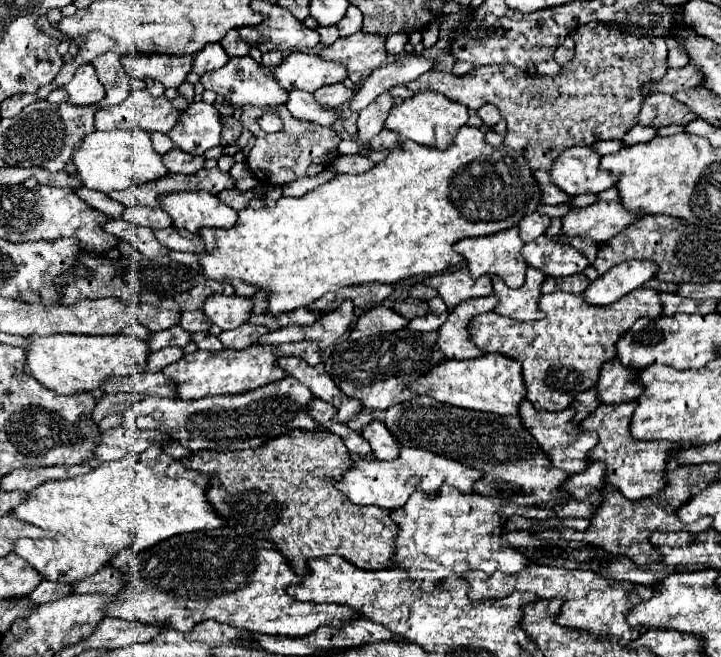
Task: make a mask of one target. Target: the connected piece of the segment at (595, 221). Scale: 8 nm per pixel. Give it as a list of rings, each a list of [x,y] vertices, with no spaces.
[[[599,201],[585,209],[573,209],[563,217],[563,233],[571,237],[589,237],[597,243],[605,243],[625,227],[641,219],[643,215],[629,215],[629,211],[619,201]]]

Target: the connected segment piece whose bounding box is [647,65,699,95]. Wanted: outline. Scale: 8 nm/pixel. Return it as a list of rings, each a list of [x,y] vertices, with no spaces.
[[[685,65],[681,69],[669,69],[667,75],[653,83],[653,85],[647,85],[647,93],[669,93],[669,95],[675,95],[677,91],[683,91],[683,89],[689,89],[689,87],[697,87],[699,85],[699,73],[695,71],[695,67],[691,65]]]

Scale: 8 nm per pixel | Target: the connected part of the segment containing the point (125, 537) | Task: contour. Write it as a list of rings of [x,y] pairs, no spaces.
[[[149,447],[139,455],[101,463],[95,471],[87,475],[43,483],[29,493],[25,503],[13,509],[13,515],[41,529],[55,531],[55,537],[45,537],[37,543],[33,539],[17,539],[15,553],[23,557],[33,569],[37,569],[47,581],[75,583],[99,573],[123,549],[133,549],[135,553],[139,553],[175,535],[225,527],[225,519],[215,513],[211,503],[207,503],[205,493],[209,479],[211,477],[205,473],[187,469],[181,461],[169,457],[161,447]]]

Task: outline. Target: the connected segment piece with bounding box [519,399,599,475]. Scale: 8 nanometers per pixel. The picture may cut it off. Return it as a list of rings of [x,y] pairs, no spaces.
[[[525,399],[519,407],[519,413],[521,413],[523,425],[537,439],[541,449],[549,455],[553,467],[559,467],[559,469],[567,471],[569,475],[575,475],[575,473],[581,473],[589,465],[587,455],[589,455],[591,447],[595,447],[595,443],[599,443],[599,435],[595,435],[595,431],[579,431],[579,425],[571,423],[571,415],[575,415],[575,411],[571,411],[571,407],[563,409],[563,411],[537,411]]]

